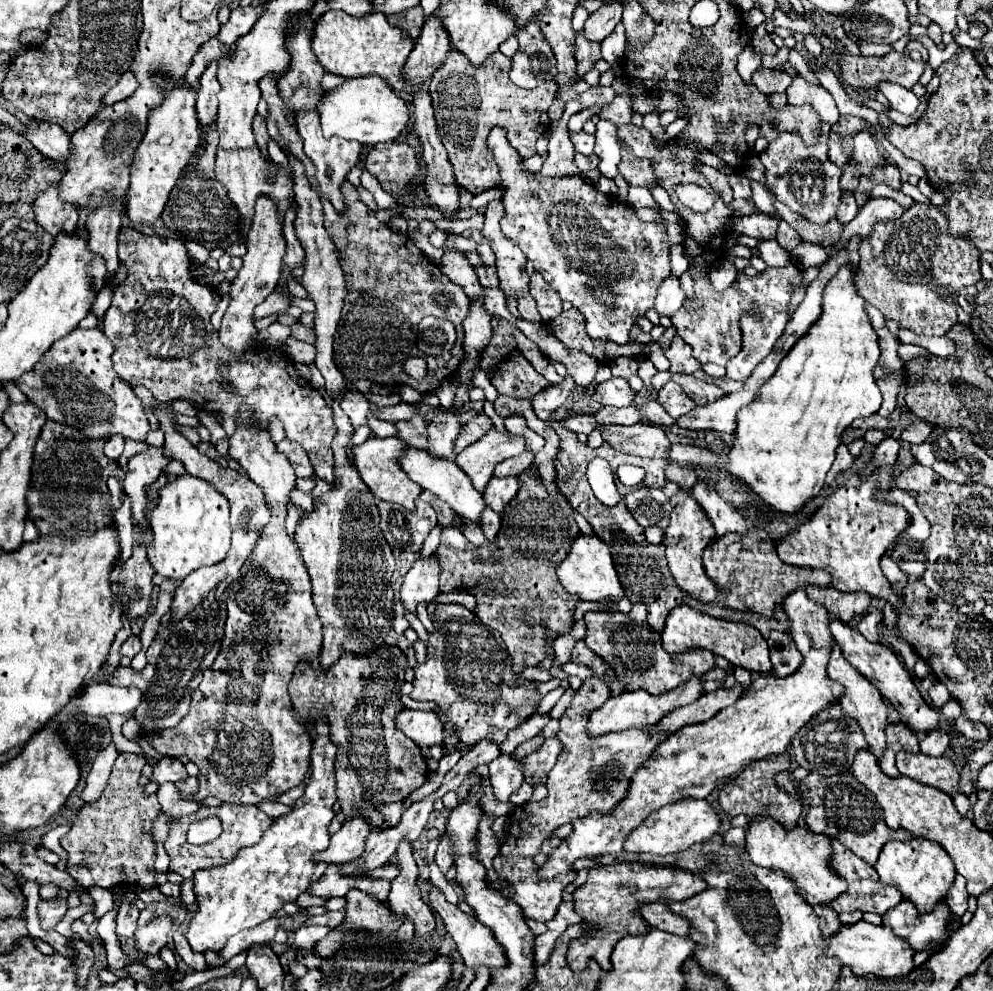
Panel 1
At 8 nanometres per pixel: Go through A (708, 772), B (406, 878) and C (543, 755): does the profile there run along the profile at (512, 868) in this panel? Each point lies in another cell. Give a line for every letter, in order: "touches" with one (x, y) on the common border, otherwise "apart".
A: touches (627, 789)
B: apart
C: touches (556, 758)

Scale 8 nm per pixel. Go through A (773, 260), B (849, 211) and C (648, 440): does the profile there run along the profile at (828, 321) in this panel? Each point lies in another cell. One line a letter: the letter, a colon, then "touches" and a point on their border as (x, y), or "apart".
A: apart
B: apart
C: touches (666, 450)

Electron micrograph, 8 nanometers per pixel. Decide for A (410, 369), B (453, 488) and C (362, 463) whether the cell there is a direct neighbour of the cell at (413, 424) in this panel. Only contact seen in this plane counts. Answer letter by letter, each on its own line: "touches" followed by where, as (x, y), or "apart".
A: apart
B: touches (415, 447)
C: touches (402, 440)

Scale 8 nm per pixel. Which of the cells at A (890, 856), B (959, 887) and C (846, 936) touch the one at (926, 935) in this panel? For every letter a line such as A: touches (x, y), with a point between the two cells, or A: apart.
A: touches (916, 906)
B: touches (954, 913)
C: touches (899, 936)

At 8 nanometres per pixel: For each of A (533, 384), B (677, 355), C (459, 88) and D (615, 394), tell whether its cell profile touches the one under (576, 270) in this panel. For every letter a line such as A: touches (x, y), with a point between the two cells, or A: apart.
A: apart
B: apart
C: touches (511, 146)
D: apart

